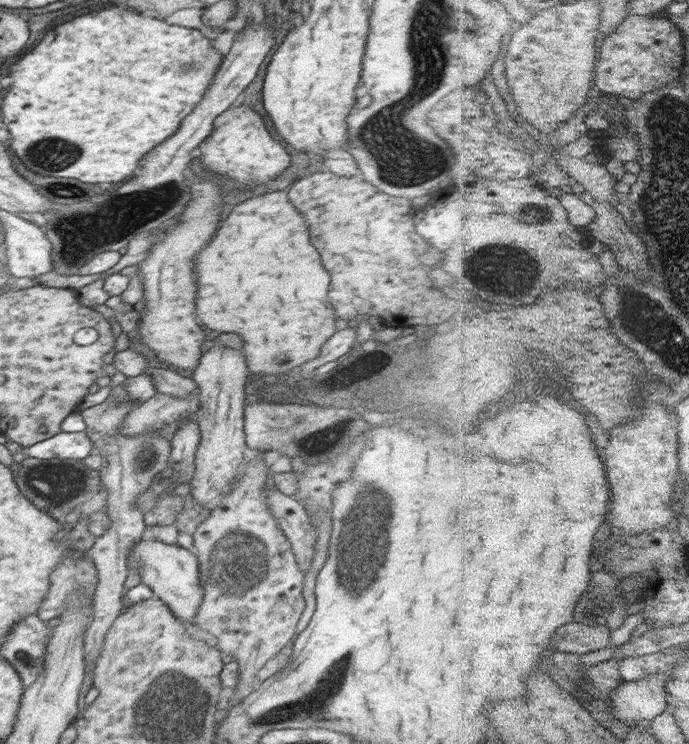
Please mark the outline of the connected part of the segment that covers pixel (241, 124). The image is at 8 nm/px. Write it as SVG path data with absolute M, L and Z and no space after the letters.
M242 104L232 109L229 108L217 116L213 122L212 132L197 147L198 150L201 150L201 157L196 159L194 166L199 165L199 168L210 172L212 175L217 174L222 178L234 180L236 184L242 184L248 188L256 186L256 184L266 184L270 180L272 182L278 180L284 170L290 166L290 155L284 146L272 138L266 129L264 119L248 105Z

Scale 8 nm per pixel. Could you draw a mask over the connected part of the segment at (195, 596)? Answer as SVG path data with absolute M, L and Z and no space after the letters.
M136 541L129 548L127 563L129 568L136 568L141 576L141 583L152 589L154 596L165 602L173 614L186 626L190 626L195 619L205 598L199 571L199 559L193 551L189 551L178 544L167 544L162 541Z

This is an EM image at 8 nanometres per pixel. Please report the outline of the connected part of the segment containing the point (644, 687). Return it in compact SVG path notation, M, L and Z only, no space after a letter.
M651 672L646 679L626 681L611 696L613 714L629 725L646 719L653 722L669 708L669 692L666 689L668 679L669 674L665 672Z

